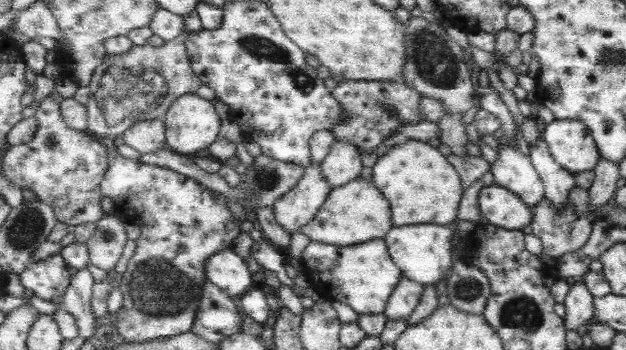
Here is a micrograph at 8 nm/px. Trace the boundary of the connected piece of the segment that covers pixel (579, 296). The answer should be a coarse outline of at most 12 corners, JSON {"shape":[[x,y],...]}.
{"shape":[[577,280],[562,303],[567,330],[592,322],[594,297]]}

